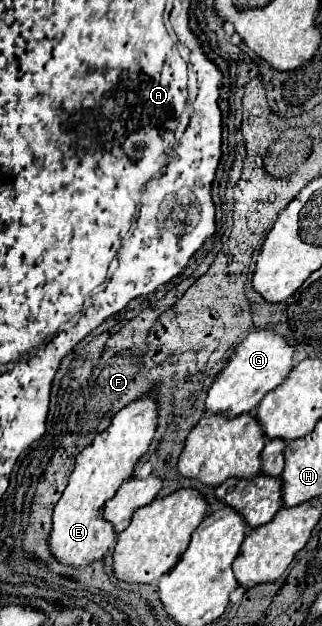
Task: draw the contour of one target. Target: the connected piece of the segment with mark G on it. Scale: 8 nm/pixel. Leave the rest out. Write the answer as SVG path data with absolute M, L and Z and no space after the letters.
M272 329L252 331L240 345L236 345L232 357L228 359L228 365L216 375L206 397L206 411L236 417L256 409L262 397L268 391L276 389L290 375L294 349L296 347L290 345L284 335Z

